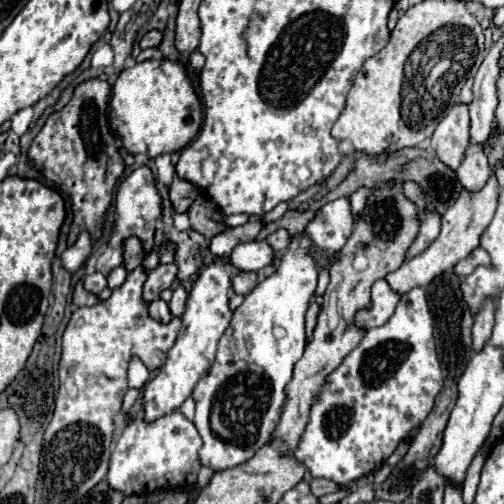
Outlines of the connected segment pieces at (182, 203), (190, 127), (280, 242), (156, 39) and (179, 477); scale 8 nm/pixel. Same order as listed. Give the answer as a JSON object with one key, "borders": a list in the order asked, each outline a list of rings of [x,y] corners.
{"borders":[[[[174,175],[174,181],[170,185],[170,201],[174,205],[176,211],[188,211],[188,207],[194,203],[194,199],[198,197],[198,189],[188,183],[188,181],[182,181]]],[[[164,57],[136,63],[134,67],[124,69],[112,87],[110,127],[122,137],[122,143],[130,153],[146,153],[154,159],[162,153],[180,151],[194,139],[200,121],[200,99],[182,61]]],[[[278,229],[278,231],[274,231],[272,235],[268,235],[268,243],[272,245],[272,249],[274,249],[276,253],[282,251],[282,249],[288,245],[288,239],[290,239],[290,235],[288,235],[286,229]]],[[[150,31],[142,37],[140,41],[140,49],[148,49],[148,47],[158,47],[162,41],[162,33],[160,31]]],[[[172,411],[168,415],[158,417],[148,423],[144,419],[134,419],[122,431],[116,449],[110,457],[108,483],[126,495],[144,495],[146,491],[156,489],[190,489],[196,483],[200,459],[198,451],[202,447],[202,439],[192,421],[188,421],[180,411]]]]}

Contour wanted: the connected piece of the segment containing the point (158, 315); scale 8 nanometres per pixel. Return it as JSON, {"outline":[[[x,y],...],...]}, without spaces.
{"outline":[[[162,299],[152,301],[150,307],[148,307],[148,311],[150,311],[150,315],[152,315],[156,321],[162,321],[162,323],[168,323],[168,321],[172,319],[172,313],[170,313],[170,309],[168,309],[168,303],[162,301]]]}

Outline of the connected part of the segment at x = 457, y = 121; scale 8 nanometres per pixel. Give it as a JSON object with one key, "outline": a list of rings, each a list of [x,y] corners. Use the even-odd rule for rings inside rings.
{"outline":[[[456,103],[444,121],[438,123],[432,135],[432,147],[436,155],[452,169],[460,165],[464,147],[468,145],[468,105]]]}

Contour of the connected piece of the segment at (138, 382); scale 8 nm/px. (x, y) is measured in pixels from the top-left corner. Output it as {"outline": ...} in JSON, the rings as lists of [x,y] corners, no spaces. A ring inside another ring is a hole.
{"outline":[[[132,359],[130,367],[128,367],[128,387],[130,389],[142,389],[148,379],[150,379],[148,369],[140,363],[140,359]]]}

